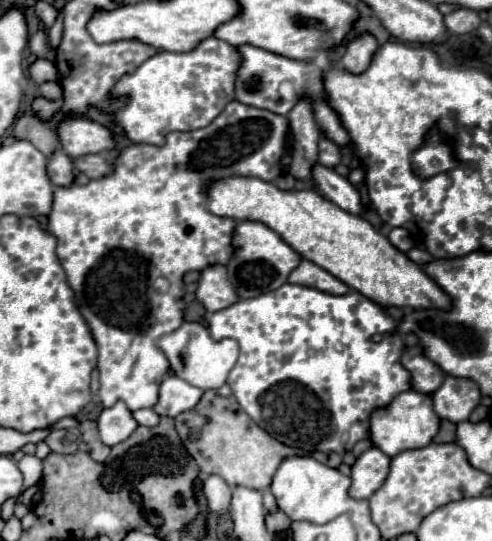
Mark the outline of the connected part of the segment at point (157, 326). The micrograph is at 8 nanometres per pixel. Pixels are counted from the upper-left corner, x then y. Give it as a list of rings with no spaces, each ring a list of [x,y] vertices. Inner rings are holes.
[[[231,101],[223,109],[223,113],[211,125],[207,125],[203,129],[187,131],[187,133],[171,133],[171,135],[167,135],[167,141],[165,141],[163,147],[145,145],[145,143],[129,145],[117,155],[117,159],[113,163],[113,171],[109,175],[99,177],[99,179],[91,179],[87,185],[75,185],[73,183],[69,187],[55,187],[53,189],[53,207],[51,207],[51,213],[47,215],[47,219],[49,219],[47,233],[57,237],[59,263],[65,269],[67,283],[75,293],[75,305],[79,307],[83,319],[89,323],[93,339],[95,339],[97,349],[99,349],[97,371],[99,371],[99,399],[101,399],[103,407],[111,407],[111,405],[115,405],[115,401],[123,401],[129,407],[129,411],[137,411],[141,407],[153,407],[157,403],[159,383],[163,381],[163,377],[169,371],[169,363],[167,363],[163,351],[157,347],[157,339],[161,335],[169,333],[169,331],[175,331],[183,323],[183,311],[185,311],[183,275],[187,271],[201,271],[203,267],[209,267],[209,265],[225,265],[231,259],[231,251],[233,251],[231,249],[231,235],[233,235],[233,229],[235,229],[235,221],[227,219],[227,217],[217,217],[217,215],[207,211],[207,199],[205,199],[205,187],[203,185],[211,179],[221,179],[221,177],[229,177],[229,175],[245,175],[245,177],[259,177],[263,181],[275,181],[283,171],[281,155],[283,155],[283,149],[285,149],[287,131],[289,131],[289,123],[287,123],[285,117],[275,115],[271,111],[265,111],[265,109],[243,105],[239,101]],[[159,277],[165,277],[169,281],[169,289],[165,293],[159,293],[153,287],[155,279],[159,279]]]

